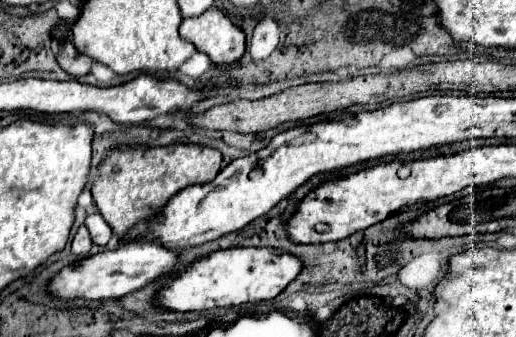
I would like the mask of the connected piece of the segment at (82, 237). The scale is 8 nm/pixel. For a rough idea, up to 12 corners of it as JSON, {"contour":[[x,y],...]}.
{"contour":[[85,226],[73,238],[73,254],[89,254],[91,238]]}

